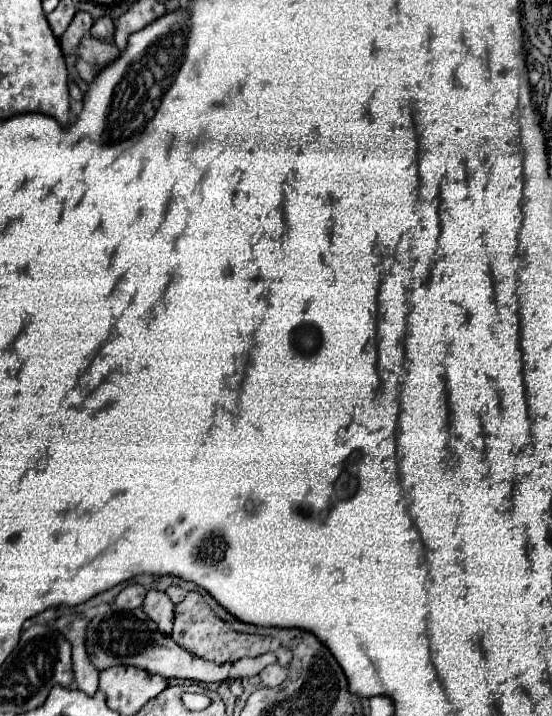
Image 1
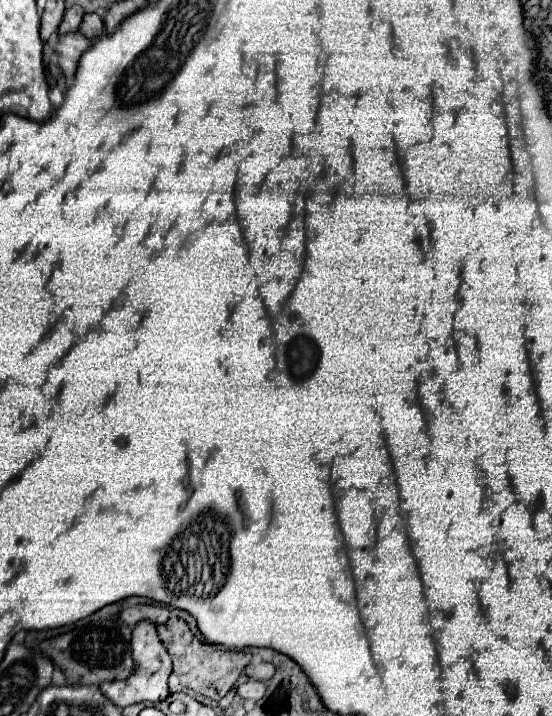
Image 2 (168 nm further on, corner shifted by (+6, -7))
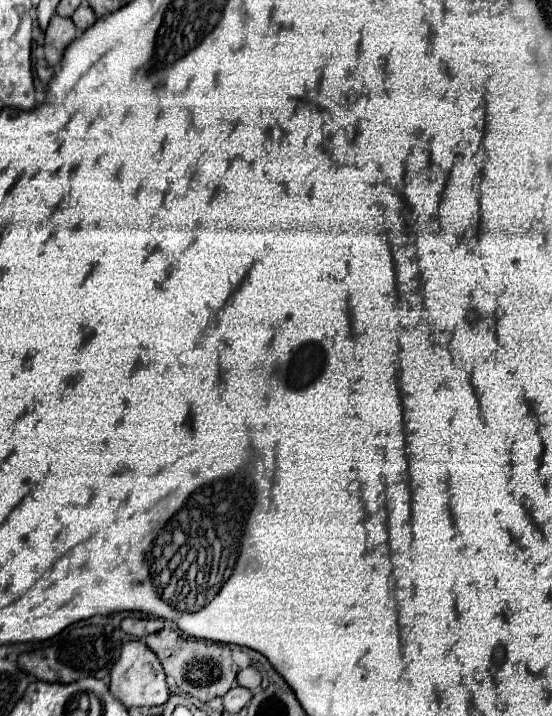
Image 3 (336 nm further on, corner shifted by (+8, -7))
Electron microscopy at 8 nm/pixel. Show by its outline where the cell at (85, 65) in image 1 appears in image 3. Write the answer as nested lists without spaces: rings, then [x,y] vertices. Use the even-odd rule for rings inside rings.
[[[53,16],[45,32],[45,58],[55,68],[61,64],[65,48],[77,38],[77,28],[69,18]]]

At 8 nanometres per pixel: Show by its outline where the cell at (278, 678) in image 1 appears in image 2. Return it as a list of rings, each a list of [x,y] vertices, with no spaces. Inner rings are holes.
[[[247,680],[245,684],[237,686],[237,694],[243,700],[261,700],[265,692],[265,684],[263,682],[255,682],[255,680]]]

